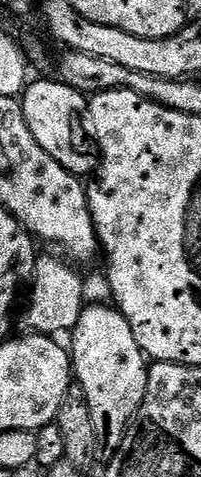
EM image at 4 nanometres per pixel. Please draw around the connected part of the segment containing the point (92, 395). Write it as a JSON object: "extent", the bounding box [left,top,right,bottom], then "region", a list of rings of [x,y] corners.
{"extent":[71,305,150,453],"region":[[[89,305],[86,306],[85,310],[81,312],[79,321],[76,327],[73,328],[71,332],[71,338],[73,338],[73,347],[71,346],[71,362],[73,364],[73,374],[75,376],[76,382],[79,384],[81,382],[80,394],[87,401],[89,408],[91,409],[91,419],[95,421],[95,433],[97,434],[97,439],[100,441],[102,448],[106,452],[116,453],[121,449],[121,442],[125,440],[126,431],[130,430],[131,424],[137,414],[141,409],[141,402],[145,399],[145,394],[147,393],[147,385],[149,384],[149,369],[150,364],[147,362],[147,356],[141,352],[141,346],[139,341],[135,339],[135,333],[131,329],[131,325],[125,320],[125,316],[121,314],[120,310],[113,305]]]}

